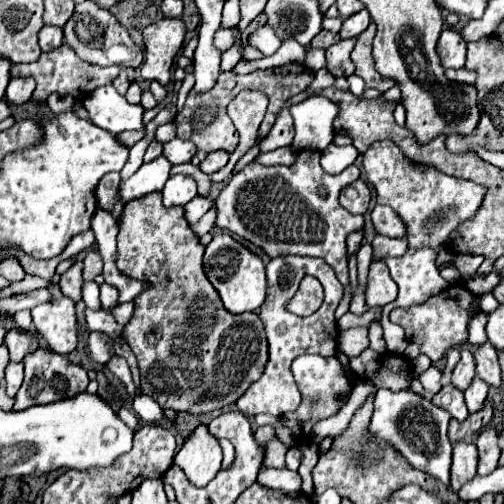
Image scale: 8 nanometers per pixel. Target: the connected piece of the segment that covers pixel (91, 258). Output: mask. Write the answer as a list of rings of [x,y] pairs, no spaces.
[[[88,253],[88,255],[84,257],[82,274],[84,281],[91,281],[91,279],[97,276],[97,271],[100,271],[100,267],[102,267],[100,261],[102,261],[102,258],[98,253]]]

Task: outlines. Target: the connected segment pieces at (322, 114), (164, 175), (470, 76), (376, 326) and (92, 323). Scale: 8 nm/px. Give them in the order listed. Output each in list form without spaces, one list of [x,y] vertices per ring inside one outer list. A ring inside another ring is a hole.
[[[322,95],[308,97],[300,103],[290,105],[290,115],[294,119],[294,151],[322,151],[326,149],[334,139],[334,127],[332,121],[338,117],[340,105],[334,101],[328,101]]]
[[[164,155],[156,157],[154,161],[150,163],[142,163],[140,169],[122,183],[122,191],[120,191],[120,199],[124,203],[132,201],[132,199],[138,199],[146,193],[152,193],[152,191],[160,191],[166,183],[166,179],[170,177],[170,169],[172,169],[172,163],[166,161]]]
[[[462,67],[462,69],[446,69],[446,77],[450,81],[456,81],[456,83],[474,83],[476,81],[476,71],[470,71],[466,67]]]
[[[374,319],[370,323],[370,347],[378,353],[384,353],[386,351],[386,343],[384,343],[384,337],[382,337],[382,327],[380,327],[380,321]]]
[[[87,308],[85,311],[85,319],[89,331],[106,333],[111,339],[115,339],[122,333],[123,327],[115,321],[111,312],[104,309],[92,311]]]

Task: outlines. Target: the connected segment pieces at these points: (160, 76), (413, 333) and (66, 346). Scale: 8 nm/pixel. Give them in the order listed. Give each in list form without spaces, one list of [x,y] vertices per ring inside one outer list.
[[[160,19],[148,25],[144,31],[146,55],[140,65],[142,79],[156,79],[162,85],[170,83],[174,57],[182,49],[186,37],[186,25],[182,19]]]
[[[460,285],[458,289],[446,289],[436,297],[430,297],[424,305],[412,309],[394,309],[390,321],[398,323],[406,331],[406,339],[420,345],[420,353],[428,355],[432,361],[438,361],[446,355],[448,349],[468,341],[468,323],[480,313],[478,295]]]
[[[50,283],[46,289],[50,291],[52,299],[36,305],[32,309],[32,319],[38,333],[48,341],[50,349],[68,355],[78,343],[74,301],[60,291],[58,283]]]

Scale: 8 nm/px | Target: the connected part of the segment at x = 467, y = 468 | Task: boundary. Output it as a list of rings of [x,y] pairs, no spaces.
[[[458,441],[454,443],[454,457],[452,457],[452,471],[450,471],[450,487],[458,493],[460,487],[468,481],[472,481],[472,477],[476,477],[476,469],[478,469],[478,453],[476,453],[476,445],[470,441]]]

